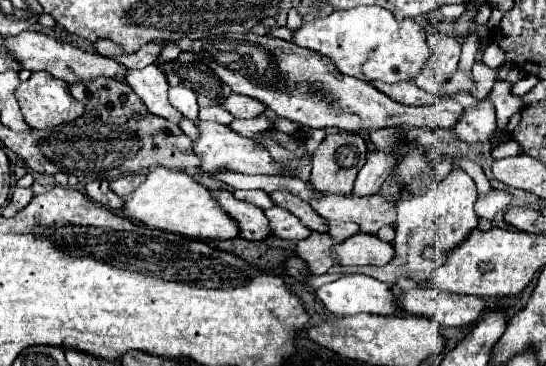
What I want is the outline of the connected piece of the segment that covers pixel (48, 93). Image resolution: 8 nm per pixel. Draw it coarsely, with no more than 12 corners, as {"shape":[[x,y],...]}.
{"shape":[[33,73],[17,87],[25,123],[51,129],[81,117],[69,83]]}

